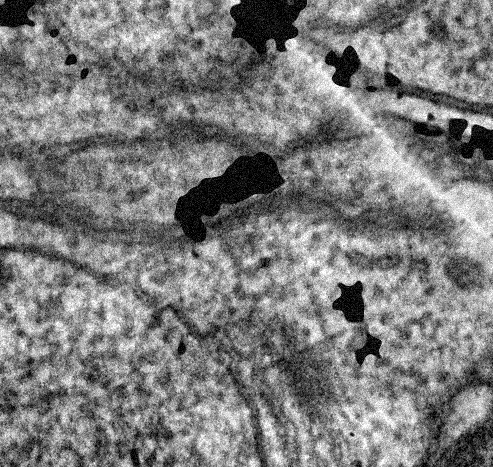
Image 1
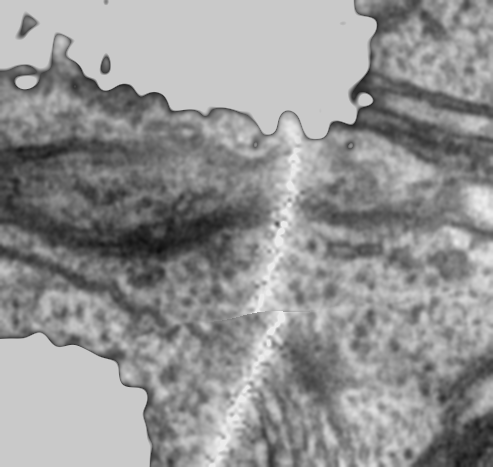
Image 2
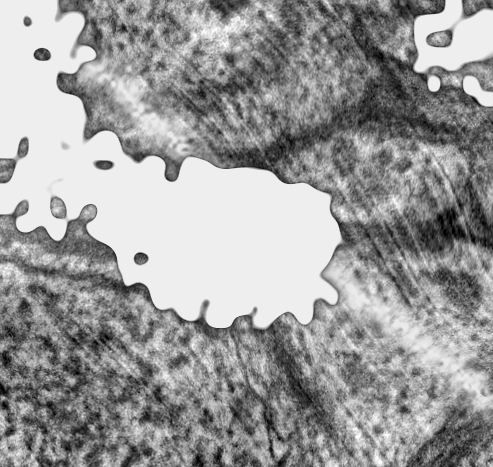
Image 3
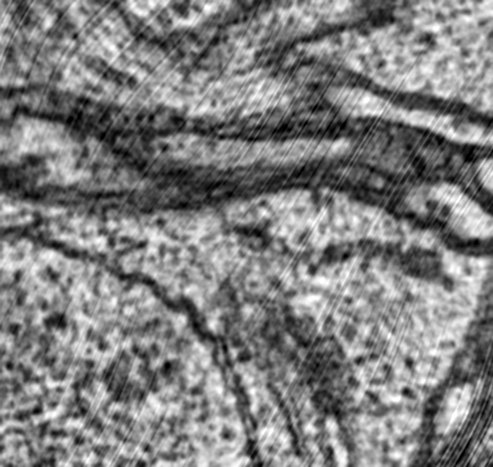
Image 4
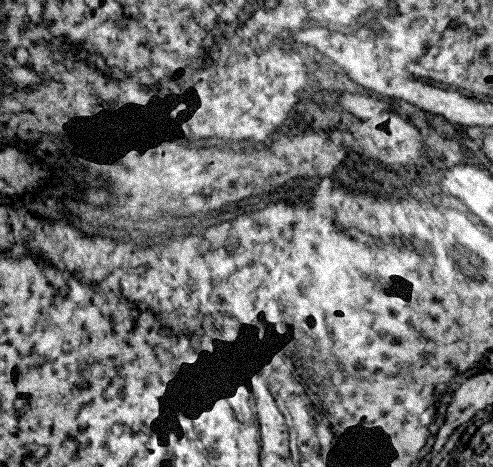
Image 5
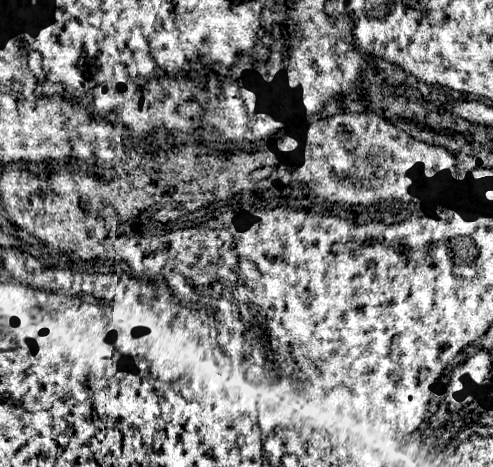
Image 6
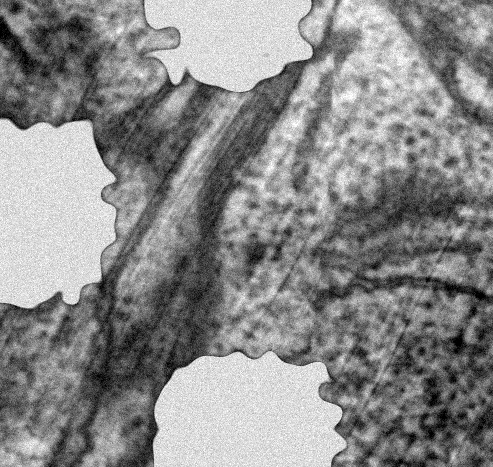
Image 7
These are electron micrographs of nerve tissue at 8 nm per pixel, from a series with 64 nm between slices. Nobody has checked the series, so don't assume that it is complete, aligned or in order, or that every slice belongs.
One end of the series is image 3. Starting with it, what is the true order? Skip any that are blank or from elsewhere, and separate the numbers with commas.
3, 6, 2, 1, 5, 7, 4

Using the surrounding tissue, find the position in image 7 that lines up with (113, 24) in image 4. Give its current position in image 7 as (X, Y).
(17, 320)

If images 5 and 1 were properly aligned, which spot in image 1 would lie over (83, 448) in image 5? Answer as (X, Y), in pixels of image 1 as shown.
(101, 445)

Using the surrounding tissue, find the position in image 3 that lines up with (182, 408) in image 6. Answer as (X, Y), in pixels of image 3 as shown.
(200, 433)

